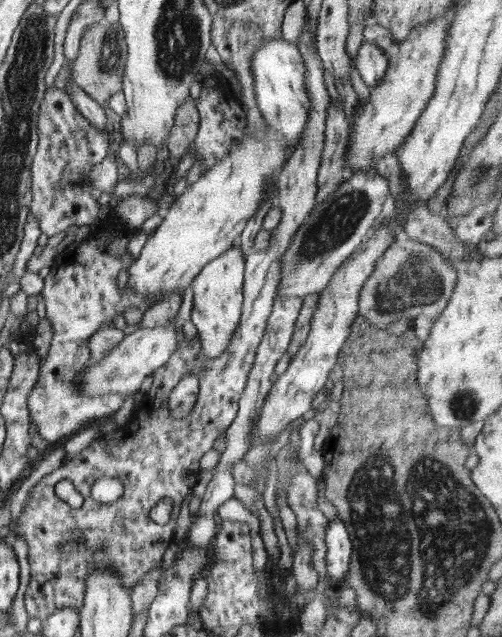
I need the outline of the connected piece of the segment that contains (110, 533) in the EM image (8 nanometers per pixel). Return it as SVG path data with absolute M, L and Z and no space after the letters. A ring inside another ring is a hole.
M305 23L296 46L306 67L305 88L311 109L305 132L298 139L299 145L277 179L276 204L282 209L282 218L277 227L270 231L267 249L252 252L245 259L242 316L230 344L219 357L209 359L202 353L198 335L191 341L184 338L169 357L169 362L152 373L152 386L145 393L141 410L133 416L128 427L120 428L117 433L101 434L77 457L64 459L58 469L32 487L29 492L31 499L17 524L17 537L22 535L29 547L31 582L25 593L25 608L31 617L45 619L53 612L69 607L80 613L85 603L87 577L93 566L95 569L97 566L111 569L121 579L121 585L127 589L127 593L131 593L145 573L162 565L165 549L175 541L175 524L181 511L181 502L197 483L201 471L199 461L214 449L215 440L237 415L238 401L253 369L277 296L276 289L282 278L281 258L299 227L316 206L317 176L324 149L329 95L323 76L324 64L312 41L311 27ZM185 376L198 379L199 393L191 413L175 419L168 408L168 399L171 390ZM101 477L117 478L123 484L123 495L117 501L101 503L91 497L91 486ZM63 479L69 479L83 496L81 507L73 509L55 494L55 484ZM163 497L173 499L173 510L165 525L151 519L151 509Z

